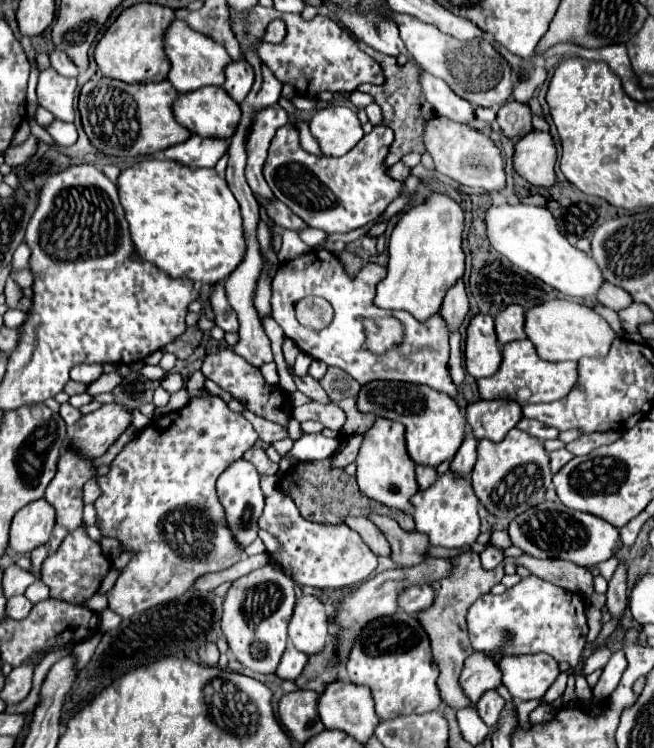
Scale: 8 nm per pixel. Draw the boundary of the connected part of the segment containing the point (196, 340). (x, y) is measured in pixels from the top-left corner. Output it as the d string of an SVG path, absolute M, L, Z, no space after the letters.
M186 329L178 339L174 339L170 345L162 349L162 353L174 353L178 359L188 359L192 351L200 345L202 341L202 331L200 329Z

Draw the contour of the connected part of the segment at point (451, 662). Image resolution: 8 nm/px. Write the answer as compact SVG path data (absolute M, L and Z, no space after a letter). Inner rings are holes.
M462 551L458 557L452 557L452 573L440 581L432 581L430 587L434 589L434 603L416 613L416 619L420 621L422 629L426 631L428 639L430 639L430 647L432 647L432 655L434 661L440 669L438 675L438 689L442 695L442 701L452 707L452 709L466 709L466 707L474 707L474 703L464 695L458 679L460 679L460 671L464 665L464 659L474 651L470 647L468 641L468 629L466 629L466 613L470 609L470 605L490 593L490 589L502 581L504 577L504 565L506 561L502 561L498 567L484 571L480 565L480 557L474 551Z

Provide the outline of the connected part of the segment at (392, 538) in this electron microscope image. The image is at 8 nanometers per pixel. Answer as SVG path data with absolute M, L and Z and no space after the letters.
M372 515L370 521L374 521L380 531L386 535L390 547L392 547L392 561L398 567L414 567L426 559L426 551L430 547L428 537L418 531L404 531L396 521L382 515Z

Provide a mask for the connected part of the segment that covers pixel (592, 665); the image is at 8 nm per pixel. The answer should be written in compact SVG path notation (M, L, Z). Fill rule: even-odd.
M600 647L594 654L592 654L586 660L585 666L583 667L584 676L588 676L596 669L604 668L611 656L612 651L608 647Z

